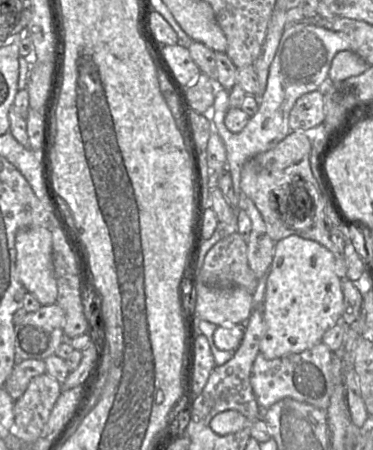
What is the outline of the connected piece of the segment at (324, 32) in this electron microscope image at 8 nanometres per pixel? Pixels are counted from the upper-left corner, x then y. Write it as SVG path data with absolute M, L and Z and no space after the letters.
M297 23L284 30L278 45L274 59L270 65L267 85L263 96L258 98L258 111L249 118L247 125L239 133L230 132L225 125L225 116L229 110L229 90L217 88L214 101L213 125L216 132L221 137L226 149L226 170L232 177L235 195L239 196L240 174L244 163L253 156L266 152L274 148L281 142L290 132L289 114L295 102L304 94L319 90L328 83L328 73L334 56L342 50L351 50L349 36L344 32L336 32L323 27L318 27L309 23Z

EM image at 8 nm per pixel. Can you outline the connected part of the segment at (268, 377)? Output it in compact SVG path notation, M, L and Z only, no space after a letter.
M323 342L301 353L271 360L259 353L255 358L250 375L250 382L258 405L262 409L267 409L277 401L289 397L326 411L333 392L332 353Z

